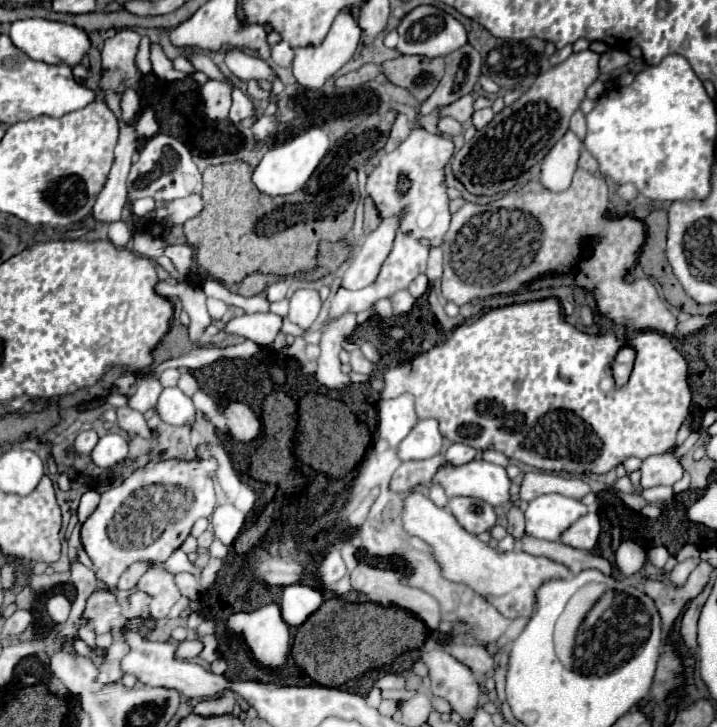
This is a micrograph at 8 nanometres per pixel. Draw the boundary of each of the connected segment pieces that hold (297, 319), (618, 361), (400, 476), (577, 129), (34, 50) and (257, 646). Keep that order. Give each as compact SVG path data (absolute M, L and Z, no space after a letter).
M301 288L289 300L289 314L287 314L287 318L293 324L301 326L303 330L309 330L313 326L313 322L317 320L319 312L321 312L319 292L311 290L311 288Z
M623 346L611 366L613 370L613 378L617 384L625 384L629 380L629 374L633 370L633 358L635 358L635 352L631 352L629 346Z
M439 454L433 458L427 458L427 460L403 462L391 480L391 488L395 492L409 492L419 484L427 484L437 474L437 468L441 468Z
M577 110L577 112L571 116L569 130L571 130L571 132L575 132L581 140L585 138L585 114L583 114L581 110Z
M25 18L25 20L13 22L9 28L9 36L11 36L13 44L17 48L21 48L21 52L25 52L29 58L43 60L47 64L77 66L89 48L89 38L85 36L83 30L79 30L71 24L51 22L51 20L43 20L43 18Z
M277 604L263 606L255 612L233 614L227 622L231 634L239 634L249 644L259 662L281 668L289 652L289 626L281 618Z

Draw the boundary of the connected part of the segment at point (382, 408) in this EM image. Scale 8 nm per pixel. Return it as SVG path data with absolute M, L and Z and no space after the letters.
M403 394L393 400L381 400L379 404L379 428L383 428L383 440L397 446L411 428L419 422L415 414L413 396Z

